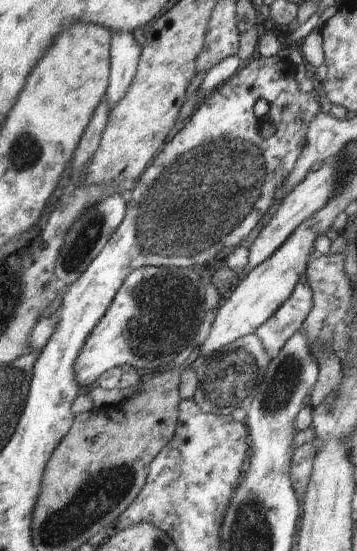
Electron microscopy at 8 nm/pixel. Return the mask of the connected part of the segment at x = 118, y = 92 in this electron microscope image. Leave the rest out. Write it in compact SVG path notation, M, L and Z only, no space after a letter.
M132 33L111 34L109 83L105 94L110 111L123 99L134 80L141 57L141 47Z

